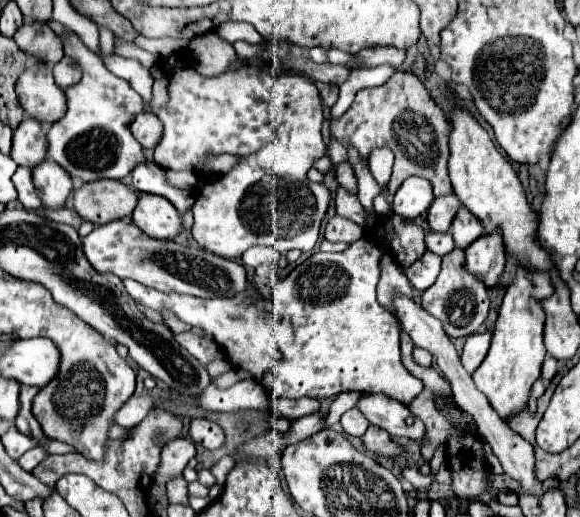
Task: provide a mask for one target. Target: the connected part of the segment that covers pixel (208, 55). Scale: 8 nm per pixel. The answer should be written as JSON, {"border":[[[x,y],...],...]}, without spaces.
{"border":[[[208,32],[188,44],[190,54],[194,56],[194,68],[204,76],[218,76],[228,70],[236,60],[234,48],[226,44],[216,32]]]}

